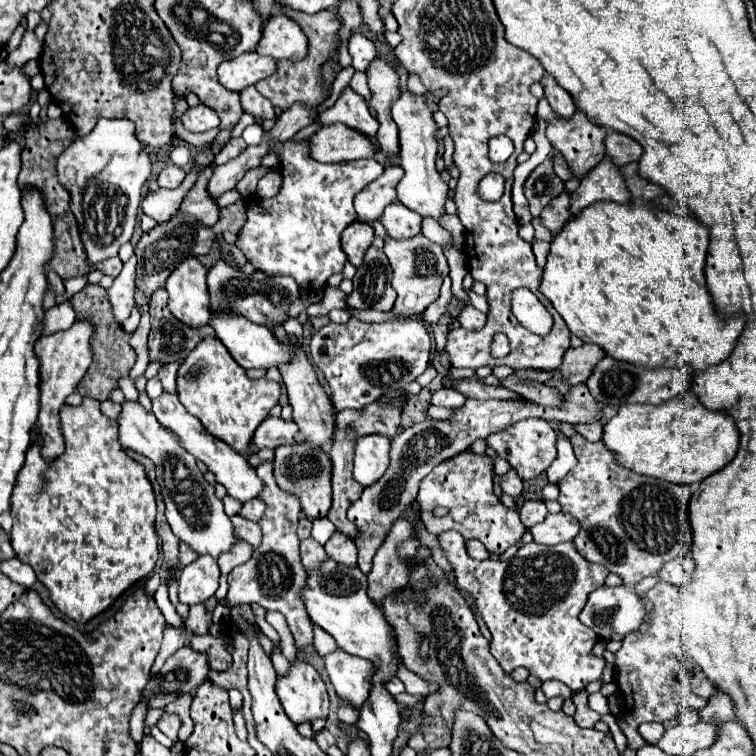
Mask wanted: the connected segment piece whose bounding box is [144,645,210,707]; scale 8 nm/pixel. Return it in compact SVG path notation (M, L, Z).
M192 647L178 649L162 667L162 671L150 679L144 689L144 697L150 707L166 707L176 699L176 695L190 693L196 689L210 673L210 663L206 653L198 653Z

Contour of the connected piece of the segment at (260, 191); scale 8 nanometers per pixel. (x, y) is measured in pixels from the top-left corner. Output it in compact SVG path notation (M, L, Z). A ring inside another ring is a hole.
M268 169L268 173L264 173L264 177L258 181L256 195L274 197L278 193L280 185L282 185L282 175L276 169Z

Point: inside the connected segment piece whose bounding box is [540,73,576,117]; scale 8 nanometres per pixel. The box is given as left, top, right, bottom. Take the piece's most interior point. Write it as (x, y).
(560, 100)

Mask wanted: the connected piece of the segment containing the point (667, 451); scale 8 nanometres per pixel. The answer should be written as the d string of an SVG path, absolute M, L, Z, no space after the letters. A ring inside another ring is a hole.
M684 391L662 405L624 403L604 425L602 443L616 453L620 465L640 475L692 485L720 471L736 457L740 431L726 411L708 409L700 405L692 391Z

